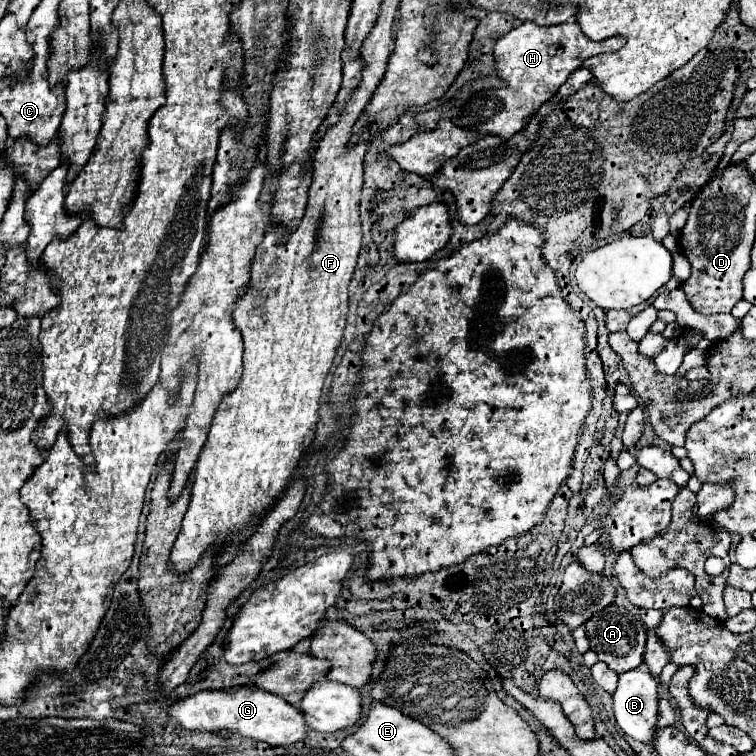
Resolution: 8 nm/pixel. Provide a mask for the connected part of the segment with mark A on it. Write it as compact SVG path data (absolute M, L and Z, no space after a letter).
M612 603L610 607L606 607L606 611L600 611L598 615L594 615L594 619L588 619L584 623L584 629L590 639L590 649L598 655L598 661L604 661L612 671L624 673L624 671L636 669L642 663L642 653L646 645L646 629L642 621L634 613L630 613L626 607L618 607Z

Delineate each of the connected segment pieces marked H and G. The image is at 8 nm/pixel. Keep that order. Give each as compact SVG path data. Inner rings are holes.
M530 21L520 23L494 43L492 55L496 61L496 73L500 79L506 81L506 87L480 91L470 97L454 123L480 135L498 135L502 139L510 139L526 125L528 117L534 115L538 107L560 89L560 85L568 79L572 71L582 65L584 59L600 53L618 51L624 43L624 37L610 37L598 43L590 41L584 37L580 25L574 21L552 27L540 27Z
M232 687L230 691L198 691L184 699L176 699L166 707L168 719L188 731L230 731L242 737L264 741L268 745L292 745L306 737L302 713L282 697L266 693L258 687Z

